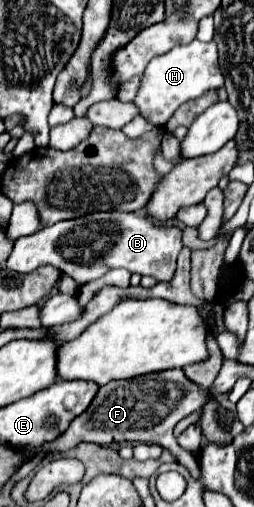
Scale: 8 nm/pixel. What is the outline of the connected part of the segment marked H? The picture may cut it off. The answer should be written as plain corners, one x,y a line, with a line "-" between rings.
193,39
187,45
177,45
165,55
155,57
143,75
143,85
135,97
135,105
139,107
139,113
155,127
163,127
167,119
173,115
173,111
201,95
205,95
209,89
223,87
223,73
219,67
219,55
217,55
217,43
209,41
203,43
199,39

